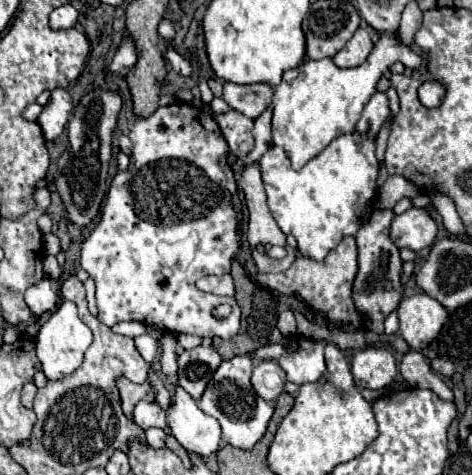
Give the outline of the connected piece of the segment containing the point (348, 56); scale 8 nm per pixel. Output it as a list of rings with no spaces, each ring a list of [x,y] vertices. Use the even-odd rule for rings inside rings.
[[[358,28],[346,46],[332,58],[338,68],[356,68],[364,64],[372,50],[372,38],[364,28]]]

